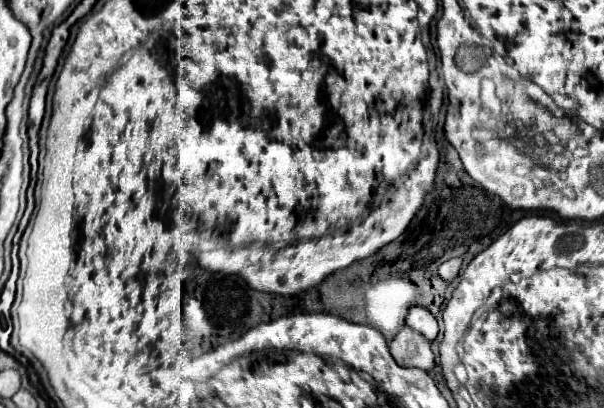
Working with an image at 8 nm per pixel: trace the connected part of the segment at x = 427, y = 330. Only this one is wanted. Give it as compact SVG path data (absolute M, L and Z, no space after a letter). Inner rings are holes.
M421 306L411 308L411 314L407 316L407 322L405 322L405 324L407 324L411 330L419 332L421 336L425 336L427 340L435 340L435 338L437 338L439 326L437 326L435 316L433 316L427 308L421 308Z

